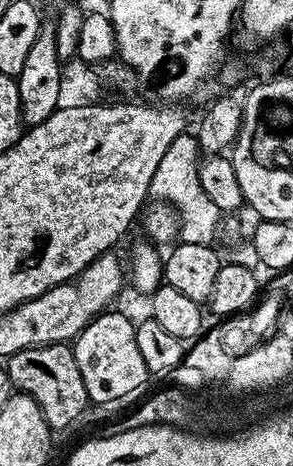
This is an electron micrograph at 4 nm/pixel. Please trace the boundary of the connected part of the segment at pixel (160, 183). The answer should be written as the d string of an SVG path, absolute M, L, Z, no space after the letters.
M185 131L176 137L172 145L164 153L163 160L157 166L150 186L151 198L171 204L178 212L180 219L179 240L186 244L208 244L212 245L217 238L222 213L216 205L208 199L208 193L200 186L198 164L200 152L198 138L195 134Z

